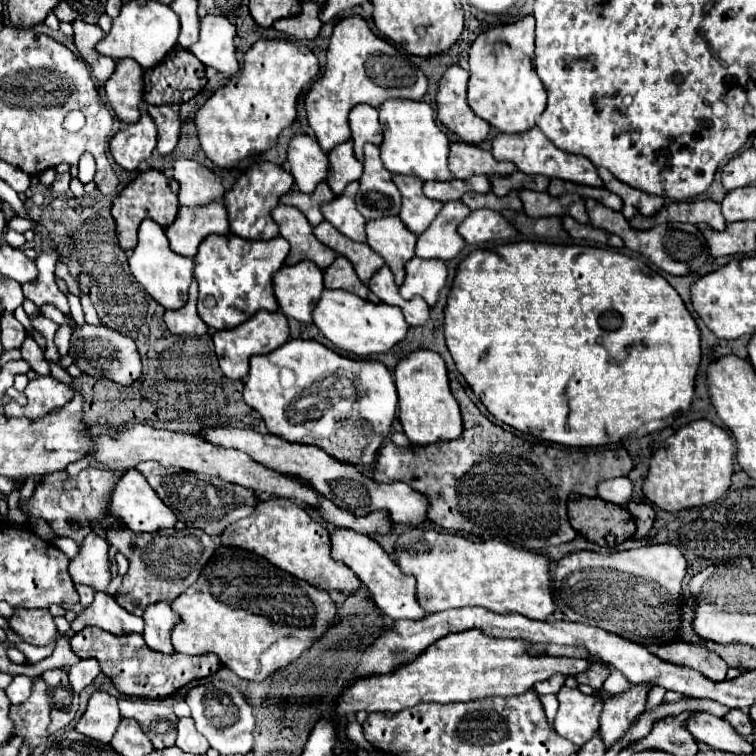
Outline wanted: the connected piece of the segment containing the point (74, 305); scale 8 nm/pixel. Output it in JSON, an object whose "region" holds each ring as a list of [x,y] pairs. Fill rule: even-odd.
{"region":[[[70,292],[65,294],[68,302],[69,302],[69,307],[70,307],[70,313],[75,320],[75,322],[79,325],[85,324],[85,319],[84,319],[84,314],[82,311],[82,307],[80,304],[80,300],[78,297],[74,296]]]}

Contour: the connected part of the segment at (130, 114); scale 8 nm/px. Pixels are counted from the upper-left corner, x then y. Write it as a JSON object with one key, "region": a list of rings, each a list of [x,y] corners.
{"region":[[[132,58],[118,60],[118,66],[104,90],[110,106],[124,124],[138,122],[140,104],[144,100],[144,72],[138,62]]]}

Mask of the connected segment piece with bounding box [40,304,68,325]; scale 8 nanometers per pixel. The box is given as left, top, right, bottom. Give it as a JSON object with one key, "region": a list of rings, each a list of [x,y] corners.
{"region":[[[44,304],[40,307],[40,311],[45,317],[53,320],[59,325],[68,324],[68,320],[66,320],[64,313],[60,312],[53,304]]]}

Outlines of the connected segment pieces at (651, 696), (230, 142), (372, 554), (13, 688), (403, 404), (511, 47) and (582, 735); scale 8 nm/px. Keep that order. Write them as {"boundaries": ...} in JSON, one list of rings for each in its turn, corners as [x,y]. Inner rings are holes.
{"boundaries":[[[[654,686],[648,693],[645,711],[651,710],[657,705],[661,704],[664,700],[666,690],[660,686]]],[[[258,40],[246,54],[244,54],[244,66],[238,78],[228,82],[226,86],[218,88],[204,106],[196,112],[196,128],[200,146],[206,152],[206,156],[220,168],[232,168],[240,160],[266,152],[276,146],[278,136],[284,128],[288,128],[296,120],[296,106],[298,96],[304,92],[308,84],[314,82],[314,78],[320,72],[318,58],[314,52],[306,46],[296,46],[288,40]]],[[[336,530],[330,534],[330,540],[332,540],[332,556],[354,570],[354,574],[368,588],[374,604],[382,610],[384,616],[388,616],[392,622],[422,620],[428,616],[428,612],[422,610],[422,606],[418,604],[416,580],[412,576],[402,574],[398,564],[380,548],[378,542],[374,542],[366,534],[358,534],[352,530]]],[[[20,674],[20,676],[14,676],[12,684],[6,688],[6,694],[12,704],[20,704],[20,702],[26,702],[26,698],[30,698],[32,686],[34,686],[34,680]]],[[[418,350],[398,362],[396,370],[396,388],[398,388],[398,420],[404,428],[408,440],[416,446],[428,446],[436,442],[448,442],[460,438],[462,434],[462,416],[458,402],[448,384],[448,372],[440,354],[430,350]]],[[[534,18],[482,32],[470,46],[468,104],[476,116],[506,134],[526,132],[546,108],[546,90],[534,70]]],[[[566,686],[558,692],[558,702],[560,708],[554,720],[554,730],[576,746],[594,738],[604,702],[596,696],[582,694],[580,690],[568,690]]]]}

